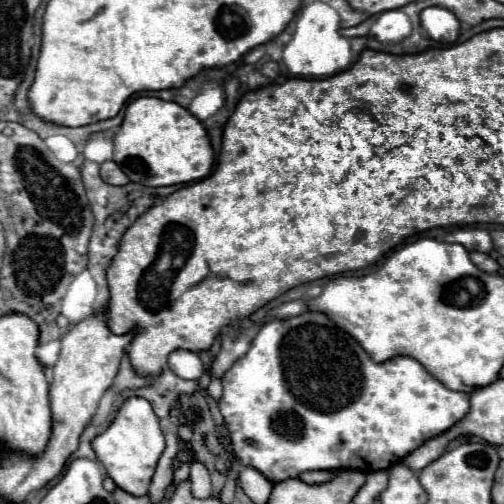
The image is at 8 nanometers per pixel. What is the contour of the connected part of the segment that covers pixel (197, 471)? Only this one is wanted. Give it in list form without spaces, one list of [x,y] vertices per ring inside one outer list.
[[[194,461],[194,463],[192,463],[190,481],[192,481],[192,493],[194,493],[198,499],[206,499],[206,497],[212,495],[210,473],[208,473],[208,469],[206,469],[200,461]]]

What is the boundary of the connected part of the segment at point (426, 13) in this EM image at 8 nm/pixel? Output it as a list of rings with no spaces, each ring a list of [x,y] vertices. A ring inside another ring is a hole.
[[[442,7],[424,9],[420,15],[420,21],[422,21],[422,29],[434,41],[456,43],[460,35],[460,21],[448,9],[442,9]]]

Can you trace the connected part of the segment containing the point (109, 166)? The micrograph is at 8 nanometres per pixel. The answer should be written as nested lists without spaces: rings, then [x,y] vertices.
[[[106,161],[100,165],[100,175],[110,185],[126,185],[130,179],[122,173],[122,169],[114,161]]]

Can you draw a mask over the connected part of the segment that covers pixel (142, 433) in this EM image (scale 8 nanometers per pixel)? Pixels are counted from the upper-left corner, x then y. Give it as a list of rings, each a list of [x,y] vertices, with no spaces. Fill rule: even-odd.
[[[132,397],[120,407],[112,425],[92,441],[92,449],[96,451],[108,475],[120,489],[124,489],[134,497],[142,497],[148,491],[156,463],[164,453],[166,443],[164,443],[164,433],[158,425],[158,417],[154,415],[150,403],[146,399]]]

